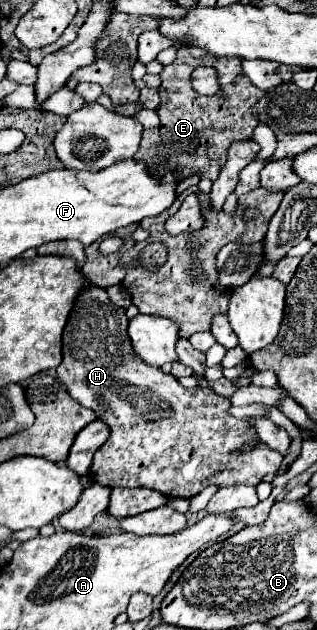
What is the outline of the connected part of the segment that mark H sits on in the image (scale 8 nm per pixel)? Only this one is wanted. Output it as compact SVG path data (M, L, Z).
M91 285L75 301L75 309L63 331L63 363L57 367L57 377L65 383L73 399L93 409L97 419L109 425L109 439L95 453L89 473L91 479L107 487L149 487L165 497L191 499L209 485L259 485L267 473L281 467L283 457L271 453L259 441L253 421L229 415L229 397L217 395L209 385L185 389L173 375L139 359L127 335L127 325L125 309L113 305L105 289Z

